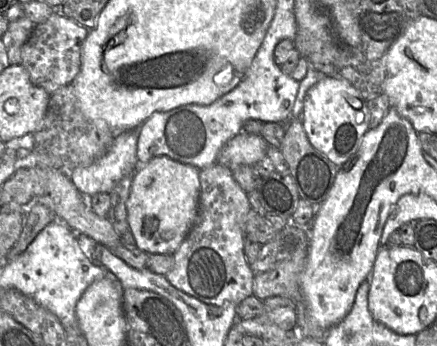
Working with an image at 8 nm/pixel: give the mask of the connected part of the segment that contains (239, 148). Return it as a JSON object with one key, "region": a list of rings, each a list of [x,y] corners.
{"region":[[[241,131],[224,145],[217,162],[230,169],[237,165],[255,166],[266,155],[268,147],[260,135]]]}

